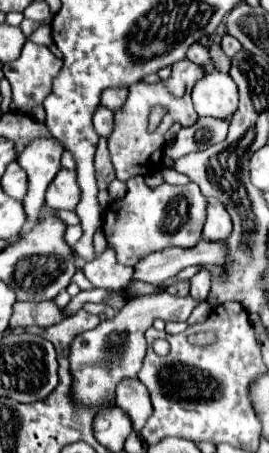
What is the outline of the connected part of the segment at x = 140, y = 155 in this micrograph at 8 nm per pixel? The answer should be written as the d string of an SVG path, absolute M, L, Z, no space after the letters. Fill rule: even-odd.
M189 59L175 63L173 73L167 81L159 83L135 83L135 87L129 87L129 95L119 111L115 111L113 117L113 131L108 138L108 149L111 162L115 169L116 178L119 181L127 181L137 175L147 175L155 165L161 165L163 157L163 145L165 145L165 133L175 121L181 121L181 125L191 125L199 117L191 103L191 87L195 85L195 79L203 75L201 67L195 67ZM155 105L161 105L167 109L163 121L155 131L149 131L149 113Z

